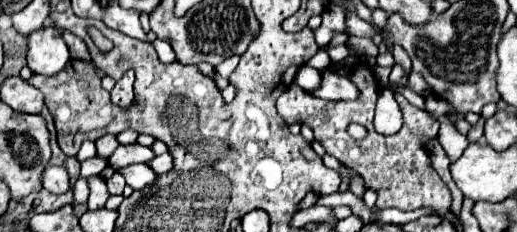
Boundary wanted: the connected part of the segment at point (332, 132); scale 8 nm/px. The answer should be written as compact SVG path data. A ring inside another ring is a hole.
M358 64L352 70L352 82L358 86L358 90L362 90L362 94L356 102L320 100L293 83L277 99L277 111L288 125L308 124L314 130L314 138L326 148L328 154L332 154L342 164L346 164L346 166L354 168L358 174L362 174L366 188L372 188L378 192L376 208L398 208L404 212L412 212L418 208L430 208L434 214L440 214L440 216L450 214L452 192L442 182L438 172L432 168L428 152L424 148L424 140L438 134L440 122L430 112L412 106L403 95L395 93L395 99L403 114L404 124L400 128L400 132L396 132L392 136L376 134L374 124L372 124L376 94L378 94L374 74L370 72L370 68L366 64ZM350 122L364 124L368 128L368 136L364 140L350 138L346 132L346 126Z

